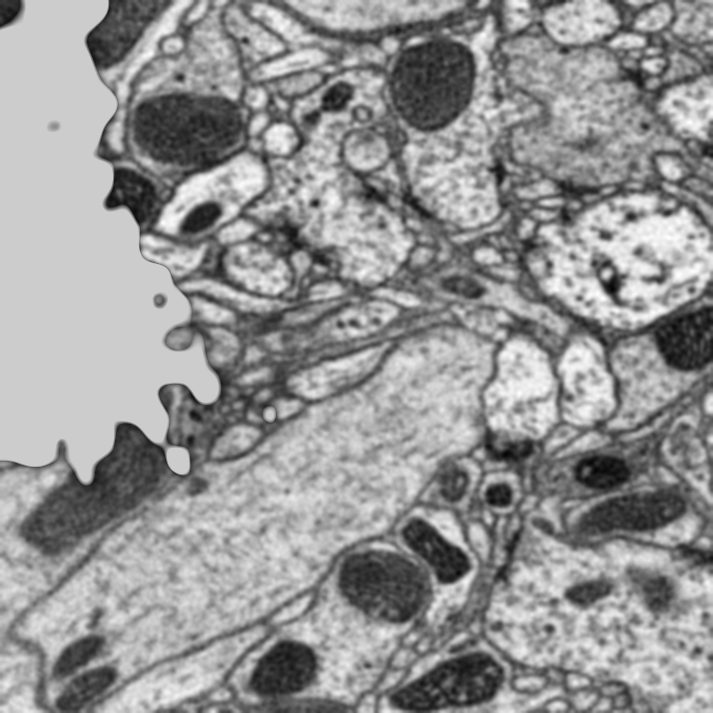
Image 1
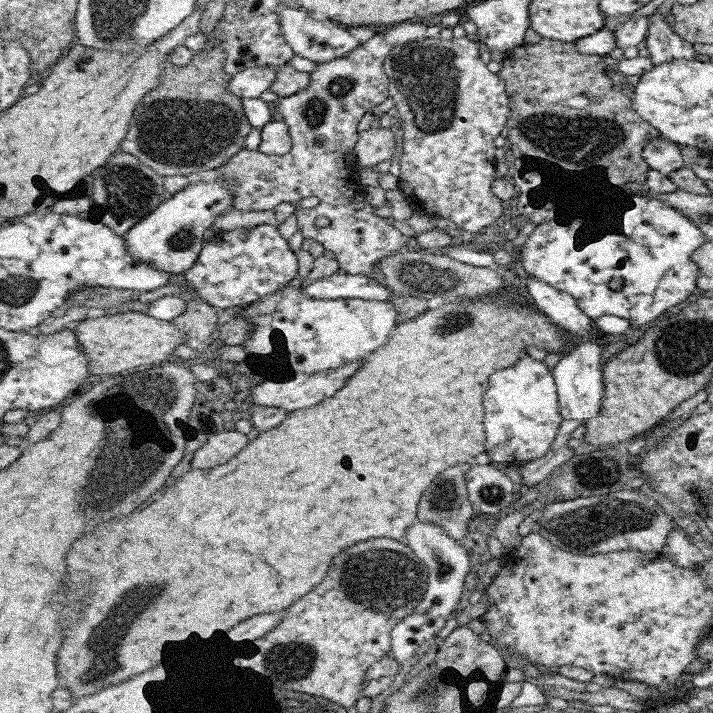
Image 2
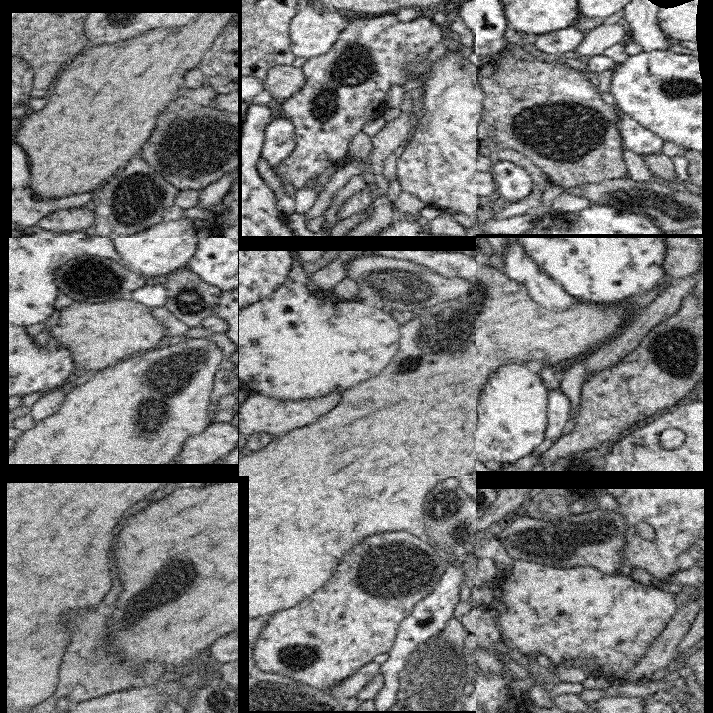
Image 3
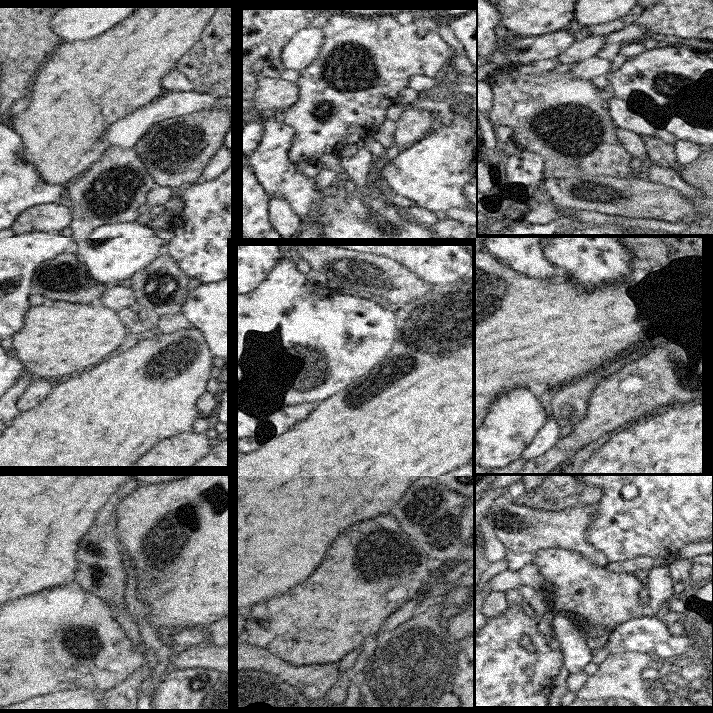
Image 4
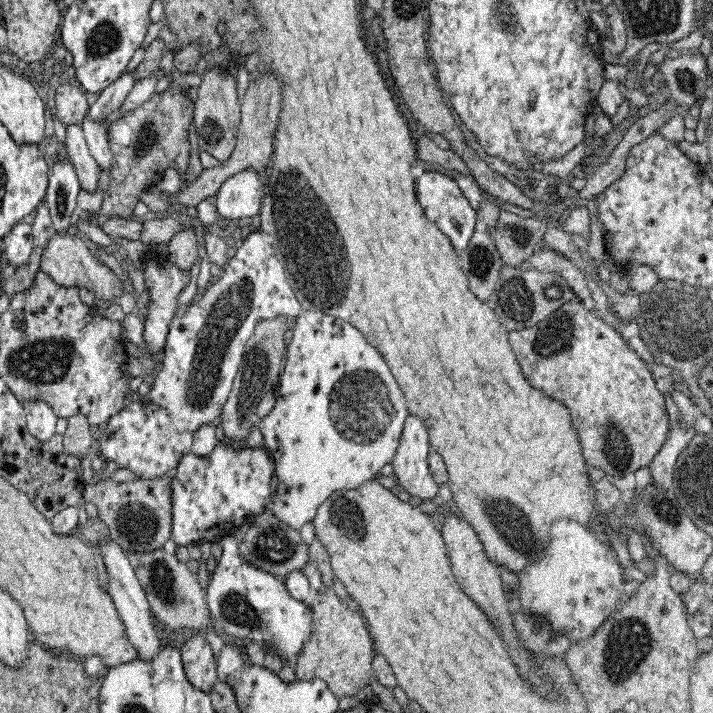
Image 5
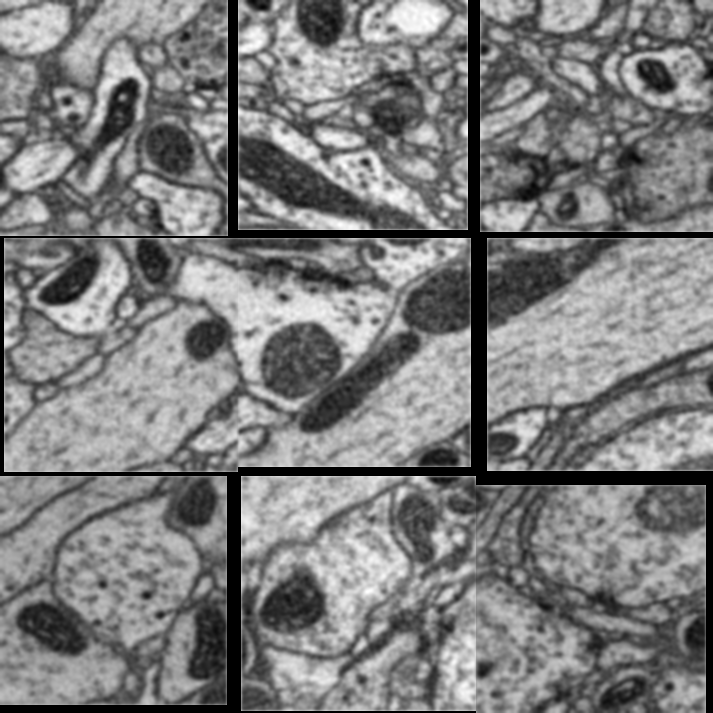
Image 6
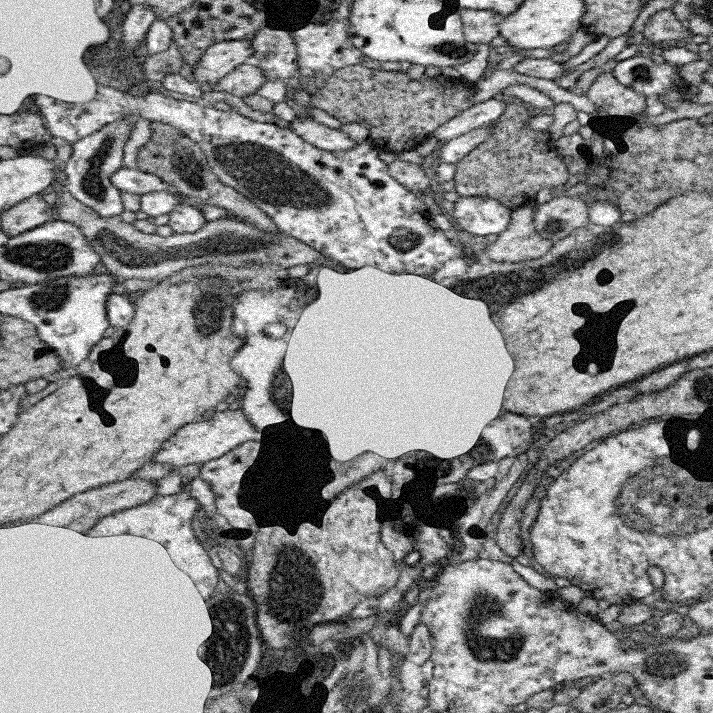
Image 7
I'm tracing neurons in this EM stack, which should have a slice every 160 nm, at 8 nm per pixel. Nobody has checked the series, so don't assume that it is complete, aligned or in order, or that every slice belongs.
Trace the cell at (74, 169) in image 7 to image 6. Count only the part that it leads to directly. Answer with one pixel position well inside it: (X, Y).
(122, 95)

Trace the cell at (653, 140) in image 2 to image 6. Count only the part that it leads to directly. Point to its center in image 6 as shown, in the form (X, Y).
(584, 75)

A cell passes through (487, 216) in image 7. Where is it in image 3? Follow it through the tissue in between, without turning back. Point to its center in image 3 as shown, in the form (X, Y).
(518, 265)

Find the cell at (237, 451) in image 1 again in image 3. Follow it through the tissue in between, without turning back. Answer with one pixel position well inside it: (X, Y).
(204, 450)

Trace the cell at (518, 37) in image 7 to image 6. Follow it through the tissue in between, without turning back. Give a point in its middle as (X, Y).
(577, 5)

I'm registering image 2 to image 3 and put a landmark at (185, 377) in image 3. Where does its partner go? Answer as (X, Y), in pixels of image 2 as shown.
(177, 389)

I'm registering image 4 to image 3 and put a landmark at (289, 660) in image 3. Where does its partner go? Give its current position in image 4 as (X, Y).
(275, 655)

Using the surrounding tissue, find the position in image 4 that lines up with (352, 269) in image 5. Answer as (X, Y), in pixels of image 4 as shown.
(440, 355)

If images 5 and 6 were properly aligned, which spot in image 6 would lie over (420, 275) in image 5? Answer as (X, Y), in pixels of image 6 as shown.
(436, 407)

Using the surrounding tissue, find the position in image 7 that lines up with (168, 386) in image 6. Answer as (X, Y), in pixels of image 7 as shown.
(165, 389)

